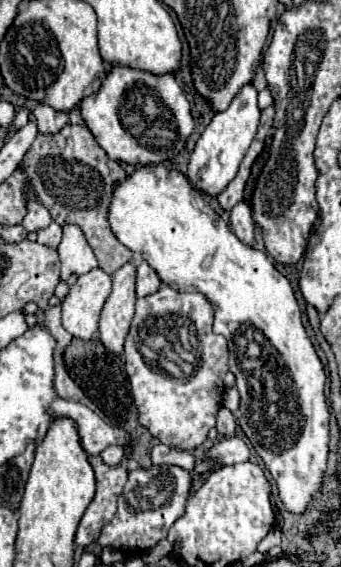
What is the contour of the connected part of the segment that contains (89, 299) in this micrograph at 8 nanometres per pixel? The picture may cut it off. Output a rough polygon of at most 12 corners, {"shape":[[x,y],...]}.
{"shape":[[80,275],[62,301],[62,325],[92,339],[112,277]]}

